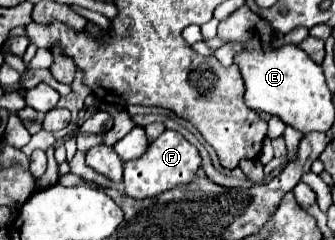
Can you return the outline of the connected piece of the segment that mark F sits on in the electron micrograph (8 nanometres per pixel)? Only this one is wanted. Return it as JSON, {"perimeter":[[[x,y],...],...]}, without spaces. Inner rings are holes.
{"perimeter":[[[165,130],[159,138],[155,138],[147,146],[143,156],[139,156],[137,160],[127,160],[123,168],[125,168],[125,178],[123,178],[125,194],[135,200],[143,200],[143,198],[153,198],[169,188],[187,186],[201,168],[201,156],[197,148],[189,140],[185,140],[181,132]]]}

